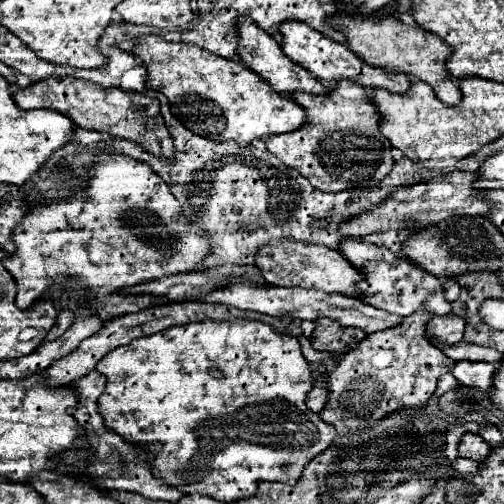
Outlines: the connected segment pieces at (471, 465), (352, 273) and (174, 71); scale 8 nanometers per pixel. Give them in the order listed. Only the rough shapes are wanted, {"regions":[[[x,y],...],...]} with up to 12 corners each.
{"regions":[[[457,459],[453,463],[459,473],[477,473],[481,463],[471,459]],[[295,239],[257,251],[271,285],[363,297],[339,251]],[[159,35],[119,47],[205,139],[297,131],[307,113],[241,61]]]}

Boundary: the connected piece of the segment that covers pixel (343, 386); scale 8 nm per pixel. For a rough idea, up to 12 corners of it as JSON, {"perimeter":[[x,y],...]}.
{"perimeter":[[427,311],[367,335],[329,375],[339,437],[425,405],[457,361]]}

